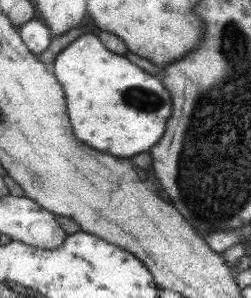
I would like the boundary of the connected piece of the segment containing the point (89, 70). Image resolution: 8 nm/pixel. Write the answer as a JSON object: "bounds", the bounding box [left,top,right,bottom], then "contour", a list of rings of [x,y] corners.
{"bounds":[51,34,172,158],"contour":[[[84,34],[61,50],[51,70],[66,90],[76,136],[92,144],[92,148],[100,148],[100,152],[112,156],[132,158],[160,142],[166,120],[172,114],[172,97],[167,87],[124,55],[112,54],[94,34]]]}

